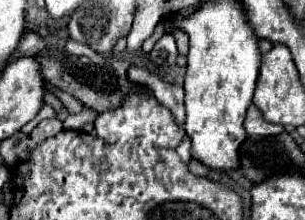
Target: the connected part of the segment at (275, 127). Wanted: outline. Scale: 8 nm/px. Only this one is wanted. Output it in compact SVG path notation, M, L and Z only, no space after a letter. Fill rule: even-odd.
M254 104L248 108L244 128L246 128L248 134L256 134L256 136L276 136L276 134L284 132L282 124L268 124L264 120L262 112L258 112L258 108Z

